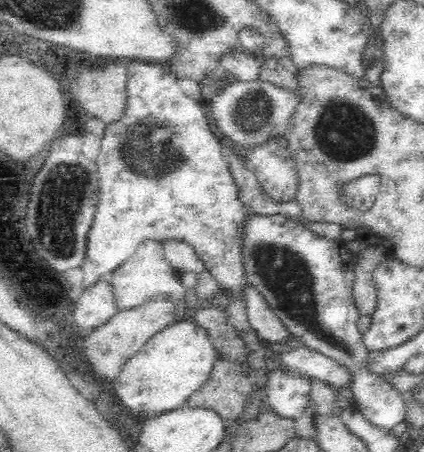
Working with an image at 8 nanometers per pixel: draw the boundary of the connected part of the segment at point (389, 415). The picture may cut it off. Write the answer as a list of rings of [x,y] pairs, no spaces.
[[[360,369],[353,378],[351,391],[360,412],[380,429],[391,430],[402,421],[404,395],[397,393],[390,385],[382,383],[378,375]]]

